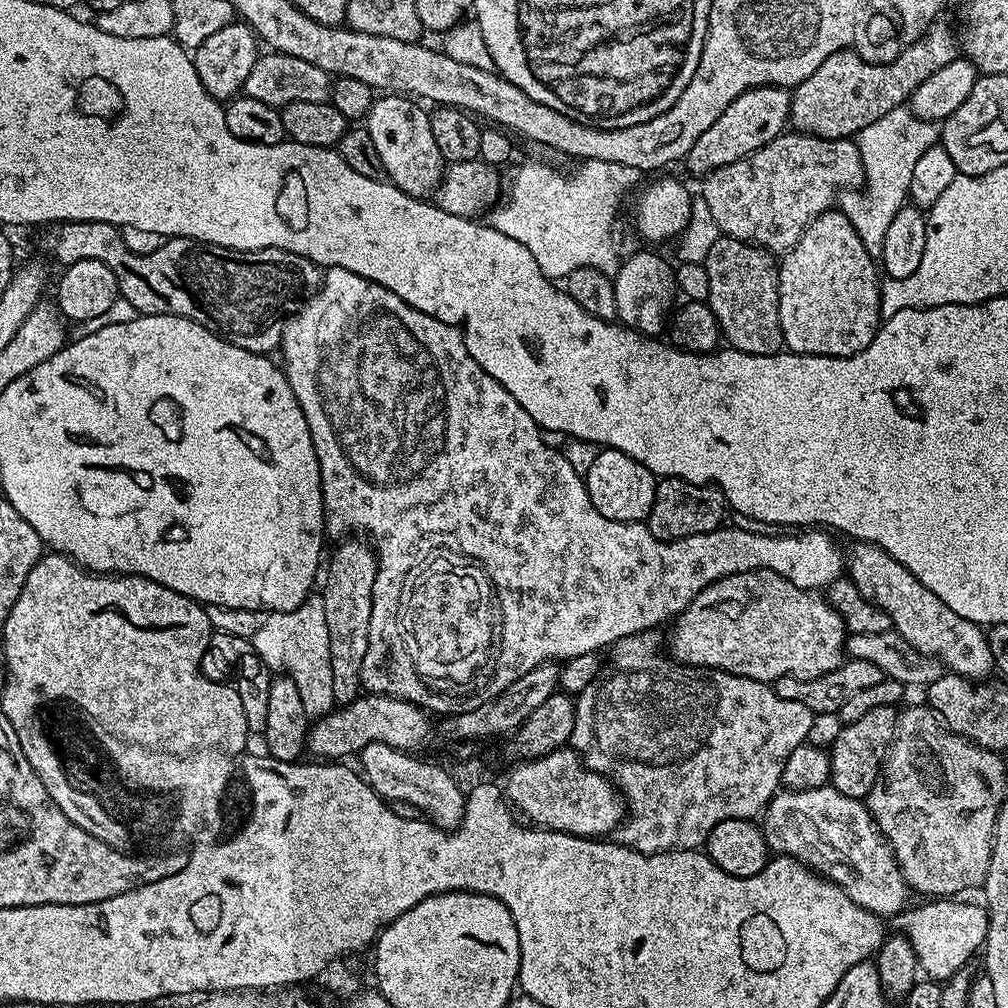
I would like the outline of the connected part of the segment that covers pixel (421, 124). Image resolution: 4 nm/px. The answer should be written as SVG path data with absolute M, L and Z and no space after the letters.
M404 94L377 95L368 111L366 127L382 158L385 177L406 194L428 198L440 187L446 171L446 161L434 143L430 115L419 106L415 99Z

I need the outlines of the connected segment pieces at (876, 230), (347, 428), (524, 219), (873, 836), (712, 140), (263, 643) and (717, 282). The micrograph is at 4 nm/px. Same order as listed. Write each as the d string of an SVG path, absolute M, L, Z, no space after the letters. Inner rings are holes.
M901 106L890 110L890 114L882 114L878 122L870 122L870 126L856 133L854 139L864 167L864 192L841 191L838 208L854 226L854 230L858 230L862 246L866 246L866 250L874 258L882 256L883 236L889 229L891 220L908 200L910 178L914 175L918 158L922 158L926 150L940 143L940 129L939 123L918 118L908 106Z
M345 268L327 269L320 281L320 291L283 325L283 330L284 333L280 339L279 347L279 351L281 353L284 352L282 367L286 378L290 382L290 390L294 390L294 398L298 398L298 406L302 406L302 414L306 414L306 426L310 426L310 438L314 442L314 454L318 454L318 470L322 478L324 527L327 535L340 538L345 534L365 532L369 536L367 539L370 541L375 553L377 574L373 586L373 612L370 614L369 648L366 650L365 661L362 662L360 672L360 682L365 693L408 700L429 713L437 714L436 712L441 712L444 718L453 717L482 706L482 702L490 702L490 698L502 694L502 690L506 690L506 686L510 686L510 682L522 678L522 674L530 674L530 670L534 670L534 666L549 662L567 662L578 658L582 654L599 653L601 651L600 648L605 647L604 649L607 649L623 638L623 636L639 636L641 632L659 629L661 627L659 624L666 623L665 625L667 625L669 621L679 616L682 610L686 610L686 606L690 606L692 599L698 594L702 594L702 590L706 590L706 586L710 586L715 580L720 580L724 576L769 568L772 572L782 574L782 578L794 582L799 588L824 590L827 589L828 585L833 584L838 577L845 575L845 553L842 548L839 548L831 540L833 537L824 530L804 530L801 531L804 532L801 536L768 536L769 533L767 531L750 532L741 527L721 526L715 528L713 532L694 534L681 540L656 540L654 534L650 534L647 523L623 524L598 514L598 510L594 510L594 502L590 502L590 494L588 493L588 487L584 485L584 477L576 473L574 466L570 466L570 462L566 462L563 451L551 449L550 446L546 446L545 442L542 442L541 428L534 422L534 418L530 418L530 414L526 414L526 410L522 410L522 406L518 406L514 394L510 394L510 390L506 390L501 386L493 376L486 374L486 370L482 370L482 366L478 366L478 362L474 362L474 358L470 358L470 350L466 350L463 331L457 325L449 324L446 320L439 320L430 314L422 314L422 310L414 310L414 306L402 302L402 298L398 298L398 294L386 290L386 286L378 286L378 282L362 278Z
M585 160L579 165L577 172L572 172L567 176L564 172L559 172L556 168L551 168L548 164L524 164L512 176L512 189L507 189L506 199L502 206L497 207L491 213L490 223L492 227L497 228L502 234L507 234L510 238L514 238L514 242L522 242L522 246L526 246L526 250L530 250L530 254L534 254L534 262L538 262L538 270L542 270L542 274L546 274L549 280L556 282L561 278L566 278L574 270L578 270L582 266L590 266L594 270L602 270L602 274L613 278L618 274L622 263L622 256L616 253L616 240L612 237L612 219L616 216L616 184L612 179L622 172L618 162L598 162L597 160Z
M831 786L789 792L781 790L762 813L769 849L792 856L813 872L833 880L850 899L881 918L899 917L909 907L910 889L900 872L896 855L876 825L864 800L855 800Z
M764 84L761 88L746 90L738 98L734 98L734 102L730 102L730 106L726 106L726 110L718 114L718 122L714 122L714 126L710 126L710 130L706 130L706 134L702 134L698 142L694 142L686 157L689 170L697 172L697 177L703 178L730 162L738 162L751 152L757 152L785 131L790 120L791 105L792 93L789 89Z
M309 595L308 599L302 602L302 606L294 610L267 613L259 630L251 639L256 653L269 668L273 664L280 664L284 668L283 671L291 675L292 680L316 680L316 684L300 684L298 690L302 706L306 706L309 717L312 718L325 716L336 704L334 683L320 684L320 680L328 680L328 667L331 666L330 652L320 652L320 648L324 648L325 613L322 596ZM308 668L312 668L312 676L308 676ZM300 672L304 672L304 676L300 676Z
M721 235L710 246L703 262L710 277L710 294L706 303L718 318L721 337L739 352L755 356L773 356L784 348L780 321L780 269L778 260L765 248Z

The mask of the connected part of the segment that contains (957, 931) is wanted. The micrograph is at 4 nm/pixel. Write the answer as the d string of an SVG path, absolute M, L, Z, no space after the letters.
M932 898L921 908L909 907L899 917L899 931L907 936L914 946L921 969L929 977L941 982L949 978L969 963L972 955L979 953L988 936L988 913L979 903L967 904L964 898Z

